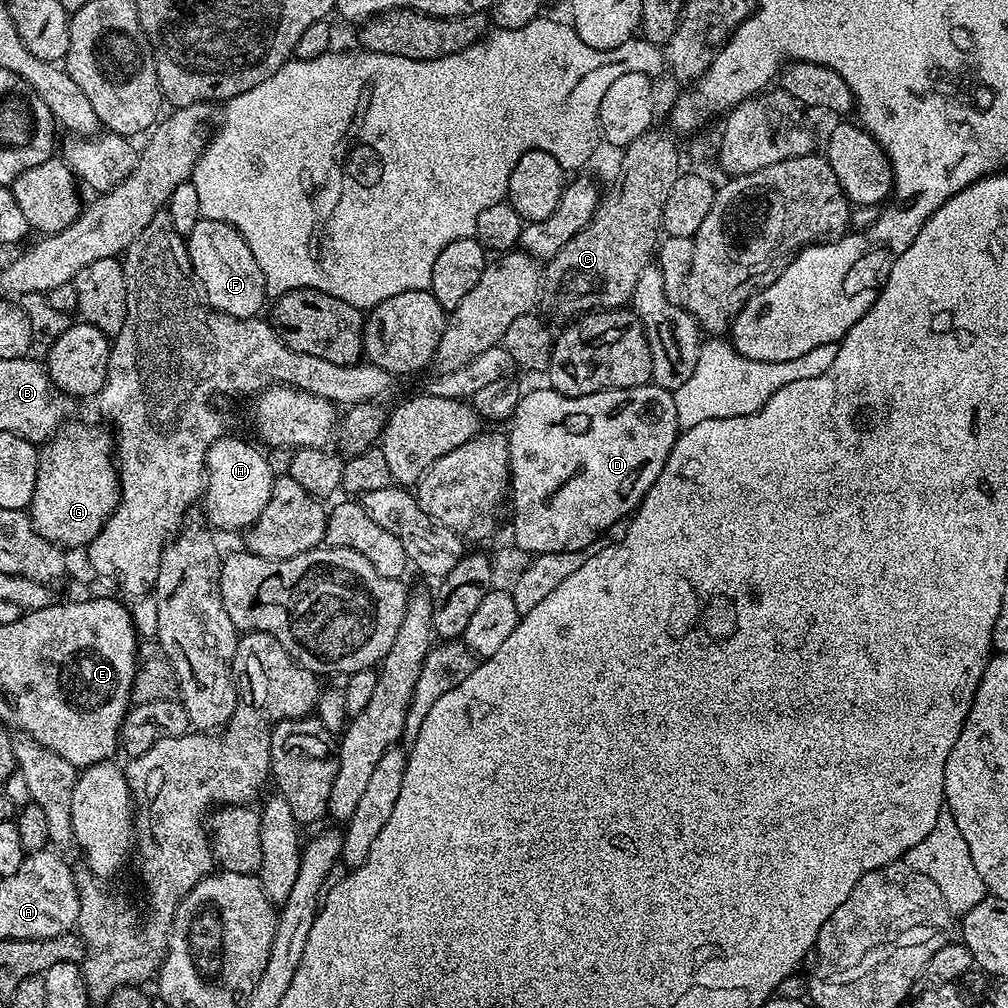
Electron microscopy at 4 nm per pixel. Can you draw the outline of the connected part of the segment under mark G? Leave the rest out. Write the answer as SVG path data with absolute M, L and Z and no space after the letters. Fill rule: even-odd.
M65 423L39 449L38 478L30 505L32 524L41 538L65 550L91 544L120 502L120 473L114 463L114 440L109 429L72 423Z

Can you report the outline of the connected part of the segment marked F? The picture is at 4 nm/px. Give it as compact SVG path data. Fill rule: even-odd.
M201 219L186 238L188 257L192 263L192 275L204 287L203 299L213 312L221 312L236 320L250 320L261 315L264 300L269 299L266 278L258 258L250 254L250 246L238 234L238 230L226 222Z

